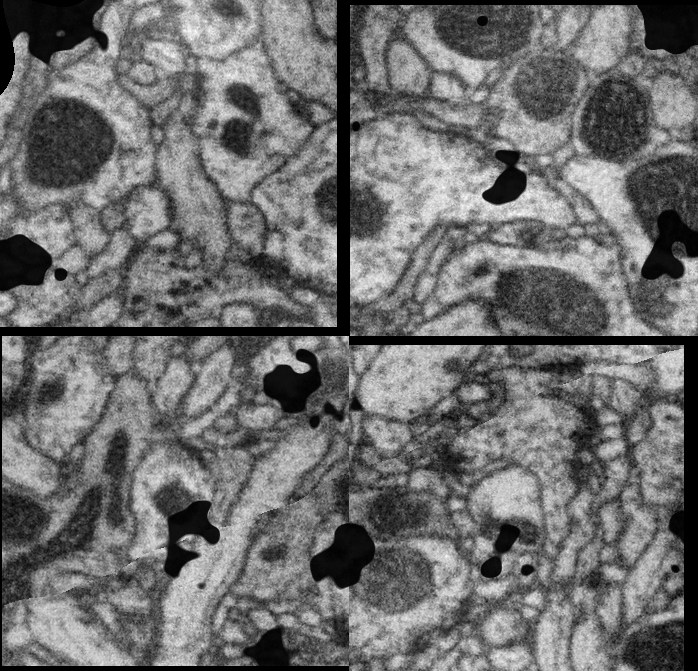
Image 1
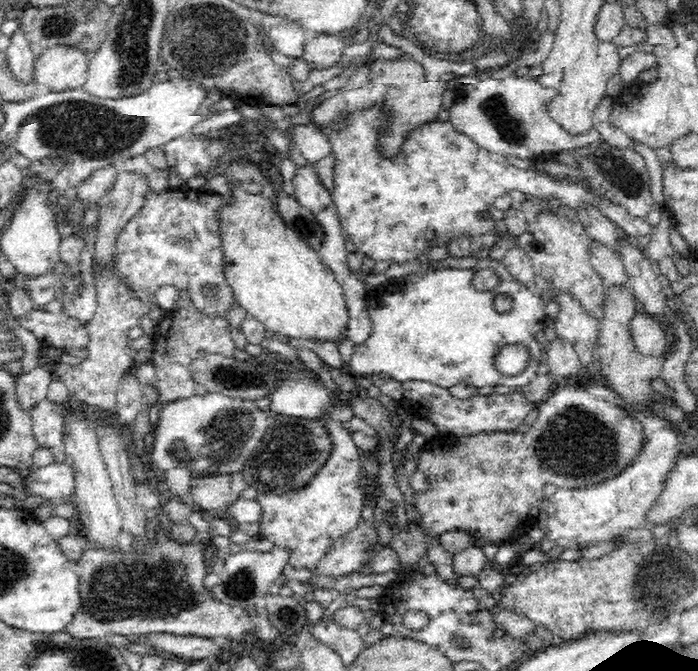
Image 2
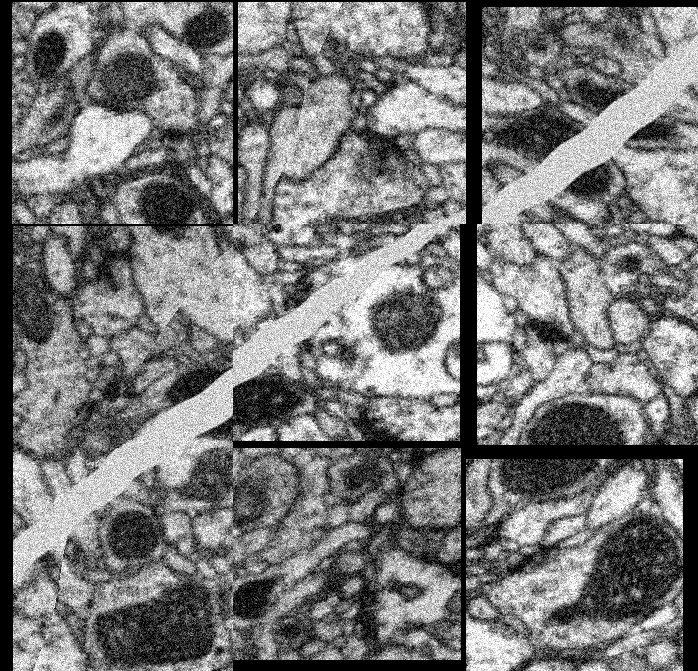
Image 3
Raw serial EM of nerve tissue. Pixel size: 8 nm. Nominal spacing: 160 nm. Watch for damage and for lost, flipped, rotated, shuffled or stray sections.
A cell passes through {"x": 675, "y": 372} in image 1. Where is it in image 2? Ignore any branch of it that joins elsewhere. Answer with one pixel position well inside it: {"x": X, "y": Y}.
{"x": 32, "y": 239}

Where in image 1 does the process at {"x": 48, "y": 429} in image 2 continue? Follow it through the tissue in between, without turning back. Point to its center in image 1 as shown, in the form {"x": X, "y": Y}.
{"x": 641, "y": 520}

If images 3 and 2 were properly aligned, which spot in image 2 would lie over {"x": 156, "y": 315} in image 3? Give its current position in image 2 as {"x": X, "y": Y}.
{"x": 223, "y": 262}

